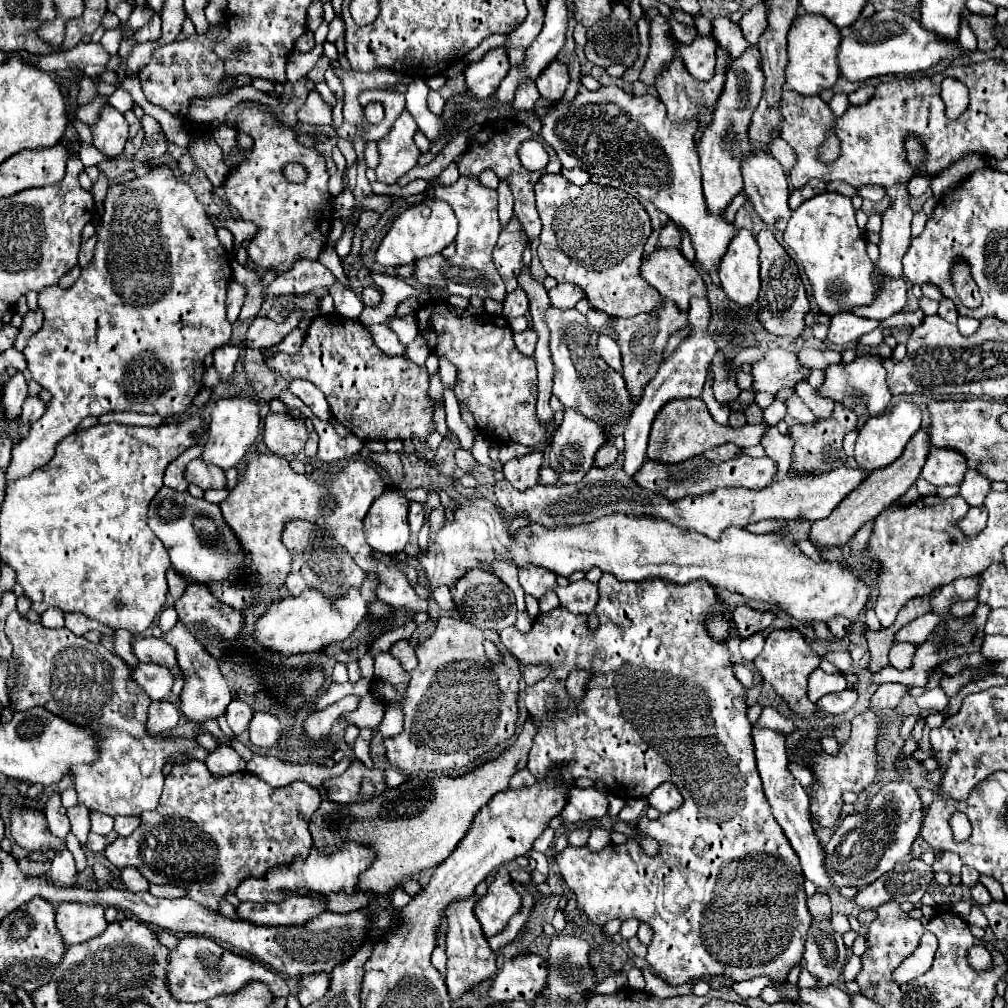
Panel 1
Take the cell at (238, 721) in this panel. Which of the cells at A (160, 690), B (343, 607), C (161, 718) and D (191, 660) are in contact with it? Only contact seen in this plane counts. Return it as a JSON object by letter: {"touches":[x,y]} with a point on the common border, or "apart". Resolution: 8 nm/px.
{"A":"apart","B":"apart","C":"apart","D":{"touches":[227,706]}}

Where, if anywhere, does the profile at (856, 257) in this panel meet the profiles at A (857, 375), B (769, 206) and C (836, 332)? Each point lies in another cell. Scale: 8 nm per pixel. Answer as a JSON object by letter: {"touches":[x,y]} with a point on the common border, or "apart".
{"A":"apart","B":{"touches":[787,220]},"C":{"touches":[841,312]}}

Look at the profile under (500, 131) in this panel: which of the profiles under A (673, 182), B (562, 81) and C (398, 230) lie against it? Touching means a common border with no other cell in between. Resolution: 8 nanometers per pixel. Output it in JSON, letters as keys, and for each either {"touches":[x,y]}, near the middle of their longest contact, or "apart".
{"A":{"touches":[561,162]},"B":"apart","C":"apart"}

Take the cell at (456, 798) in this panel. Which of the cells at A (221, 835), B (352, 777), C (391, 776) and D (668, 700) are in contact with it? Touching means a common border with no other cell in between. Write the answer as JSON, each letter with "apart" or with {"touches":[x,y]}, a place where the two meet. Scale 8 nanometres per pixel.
{"A":{"touches":[312,815]},"B":{"touches":[352,801]},"C":{"touches":[399,784]},"D":{"touches":[532,741]}}

